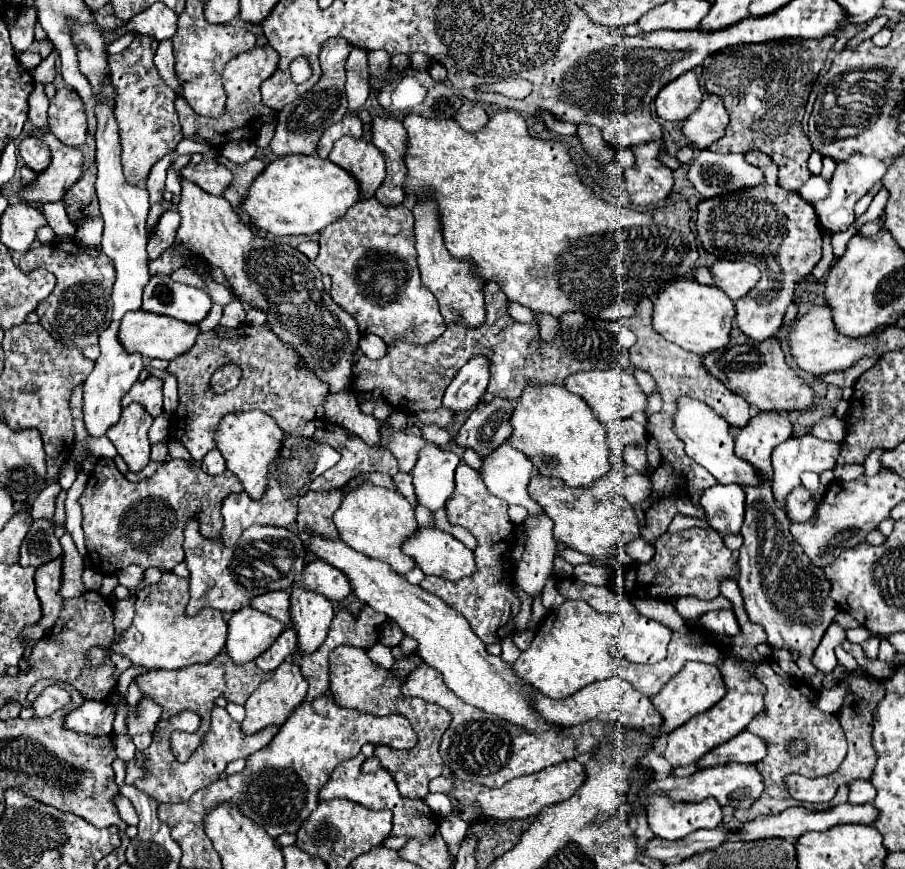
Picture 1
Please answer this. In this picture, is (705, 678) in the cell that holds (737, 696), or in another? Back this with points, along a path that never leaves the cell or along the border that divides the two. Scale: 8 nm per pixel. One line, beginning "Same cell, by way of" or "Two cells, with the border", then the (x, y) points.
Two cells, with the border (679, 726), (687, 723), (694, 715), (708, 711), (710, 707), (716, 705), (718, 701), (725, 697), (727, 687), (720, 664)

